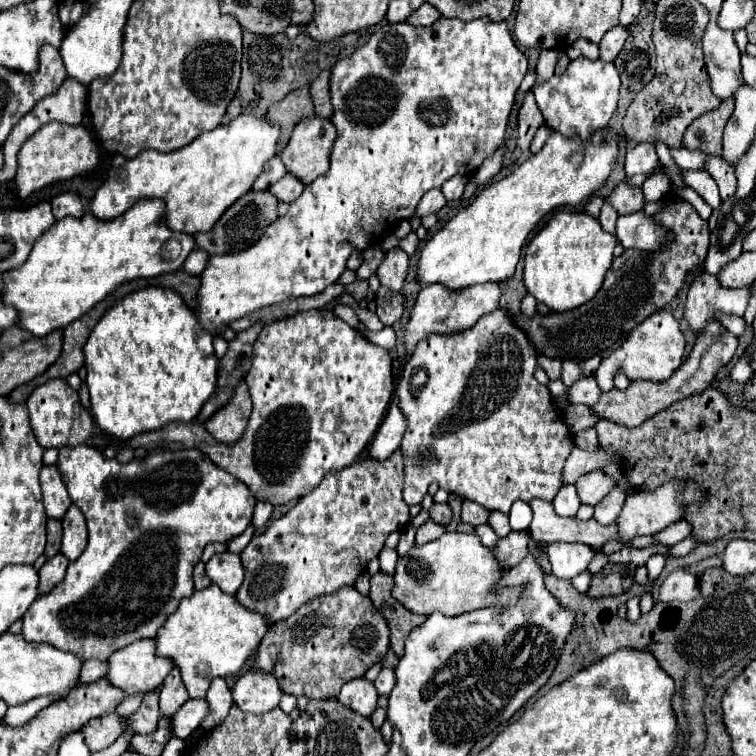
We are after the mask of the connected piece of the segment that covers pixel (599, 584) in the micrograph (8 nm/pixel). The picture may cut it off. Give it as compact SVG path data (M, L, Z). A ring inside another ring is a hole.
M607 564L617 570L601 570L599 574L593 576L589 596L591 598L603 598L603 596L617 596L625 592L633 584L633 574L635 574L635 564Z

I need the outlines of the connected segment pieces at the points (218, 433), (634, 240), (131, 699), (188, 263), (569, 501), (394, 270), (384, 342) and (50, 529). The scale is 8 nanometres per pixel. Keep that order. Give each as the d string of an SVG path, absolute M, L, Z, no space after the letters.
M241 382L237 386L235 398L223 410L215 412L213 418L205 422L205 428L221 444L235 444L243 436L249 416L251 416L251 398L247 384Z
M643 212L619 216L617 220L617 238L623 248L639 248L639 250L657 250L667 242L665 228L657 226Z
M146 692L139 693L134 696L126 696L123 699L123 702L119 704L119 706L116 709L116 712L120 716L129 716L136 712L141 705L141 702L145 696Z
M193 250L191 254L189 254L189 258L185 260L183 264L183 270L187 272L187 274L193 274L193 276L197 276L203 268L205 268L205 262L207 262L207 254L205 252L201 252L201 250Z
M563 484L561 490L557 492L557 496L553 498L555 512L559 516L575 516L579 506L581 506L581 500L577 496L577 488L573 484Z
M393 248L387 252L383 264L377 270L377 278L383 286L391 290L401 290L405 284L405 276L409 270L409 256L401 248Z
M383 328L381 332L373 335L370 335L370 330L366 330L363 335L367 340L371 340L373 344L377 344L377 346L381 346L385 350L389 350L389 348L395 346L395 330L393 328Z
M49 520L47 522L47 546L45 546L45 556L53 558L59 548L61 548L61 536L63 536L63 526L61 520Z

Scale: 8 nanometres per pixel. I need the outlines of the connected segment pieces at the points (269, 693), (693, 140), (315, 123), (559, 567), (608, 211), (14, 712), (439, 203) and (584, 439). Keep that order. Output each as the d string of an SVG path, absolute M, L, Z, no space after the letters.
M247 670L241 674L237 684L233 686L233 702L243 712L261 714L279 704L283 690L271 672Z
M733 98L721 102L719 108L699 116L683 136L683 148L695 150L701 148L711 156L721 156L723 152L723 128L733 112Z
M307 118L293 130L289 144L281 152L281 160L291 174L311 184L331 166L331 144L335 144L335 128L329 118Z
M555 542L547 546L547 556L553 576L571 580L573 576L587 570L589 562L595 556L595 550L581 542Z
M605 202L603 210L601 210L601 216L599 216L599 224L605 232L613 234L615 232L615 220L617 220L617 212L609 206L609 202Z
M43 696L43 698L35 698L35 700L29 700L27 704L19 704L19 706L11 706L5 714L5 722L11 724L11 726L17 726L17 724L25 724L29 722L39 710L43 710L45 706L49 706L53 700L57 698L63 698L63 696Z
M433 188L427 192L427 196L423 196L415 208L415 216L423 218L427 214L433 214L437 210L441 210L445 206L445 196L441 192L441 188Z
M587 428L574 437L575 445L584 450L593 450L599 445L596 430Z

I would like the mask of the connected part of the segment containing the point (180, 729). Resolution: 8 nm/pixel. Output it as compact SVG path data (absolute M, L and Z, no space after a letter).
M187 700L171 718L173 736L177 738L189 738L195 730L199 730L201 722L209 716L209 702L203 700Z

